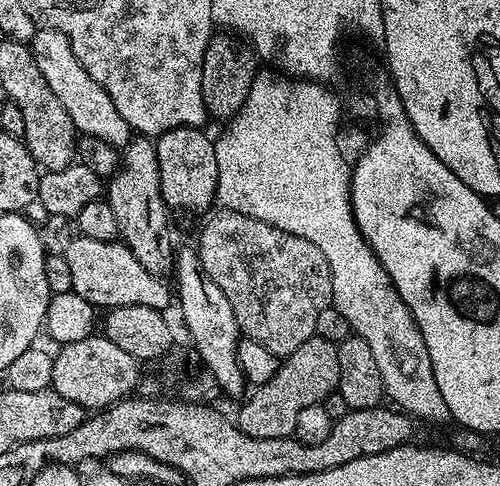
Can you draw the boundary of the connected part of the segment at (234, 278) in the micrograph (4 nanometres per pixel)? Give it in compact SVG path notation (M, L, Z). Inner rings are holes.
M222 207L211 215L199 233L197 244L205 275L225 291L242 336L261 343L275 357L287 357L305 339L315 336L321 311L331 305L333 283L325 255L309 239L281 231L261 219Z

